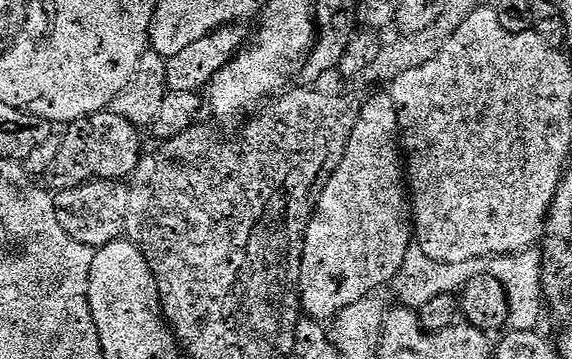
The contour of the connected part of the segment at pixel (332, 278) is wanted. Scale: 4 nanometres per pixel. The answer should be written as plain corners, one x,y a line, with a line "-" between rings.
378,91
375,97
367,99
358,109
356,127
352,127
352,135
348,139
348,147
344,151
344,159
340,167
328,179
328,183
320,190
314,207
314,216
310,218
310,226
304,239
304,255
302,256
302,266
300,267
300,279
296,286
297,292
302,292
302,309
307,318
319,323
329,322
338,313
344,311
349,304
356,303
362,296
381,290
381,285
389,286
394,277
404,267
405,257
408,255
409,247
412,244
412,206
408,200
408,178
403,172
404,154
400,148
400,138
398,136
398,116
396,115
396,103
392,103
389,92

